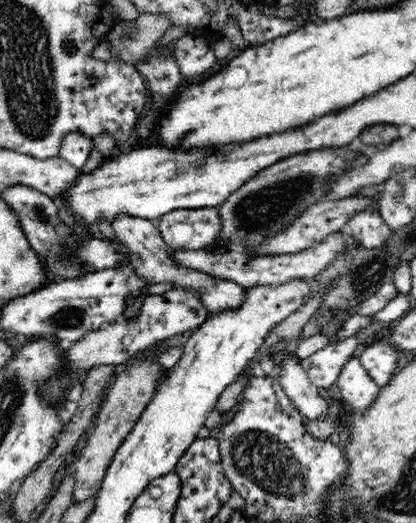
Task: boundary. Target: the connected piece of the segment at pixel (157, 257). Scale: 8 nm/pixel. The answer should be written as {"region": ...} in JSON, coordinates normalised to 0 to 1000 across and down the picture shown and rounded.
{"region":[[[284,411],[279,419],[269,419],[267,428],[276,451],[310,488],[310,501],[303,503],[303,509],[310,514],[320,514],[320,520],[349,533],[353,541],[370,545],[375,541],[413,541],[418,551],[435,549],[474,560],[502,602],[529,598],[529,595],[548,595],[558,587],[572,587],[577,579],[587,579],[591,562],[587,562],[587,549],[575,541],[517,532],[495,520],[452,512],[428,505],[428,501],[418,501],[413,486],[404,482],[406,468],[392,459],[382,440],[375,438],[370,423],[322,411]]]}

